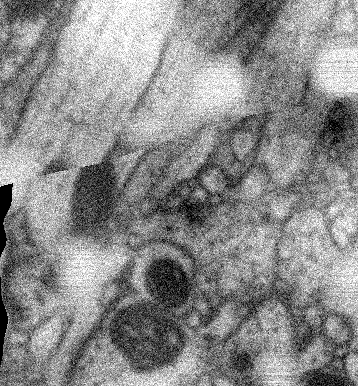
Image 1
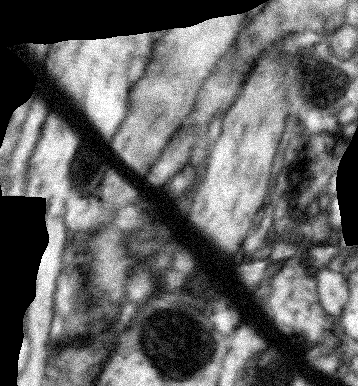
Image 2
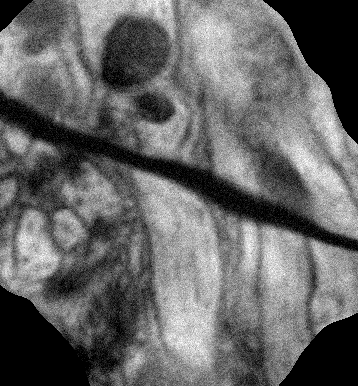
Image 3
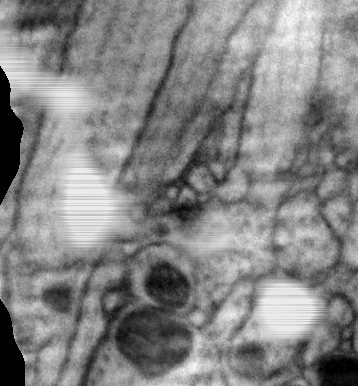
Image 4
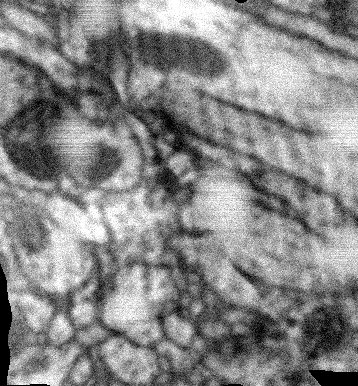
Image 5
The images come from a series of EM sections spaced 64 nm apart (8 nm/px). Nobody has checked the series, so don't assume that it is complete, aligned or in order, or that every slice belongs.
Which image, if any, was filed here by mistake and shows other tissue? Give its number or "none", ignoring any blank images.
none

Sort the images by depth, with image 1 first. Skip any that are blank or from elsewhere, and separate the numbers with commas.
1, 4, 5, 2, 3

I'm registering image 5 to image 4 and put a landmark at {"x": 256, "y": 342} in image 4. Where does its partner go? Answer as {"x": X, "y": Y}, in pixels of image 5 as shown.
{"x": 49, "y": 242}

